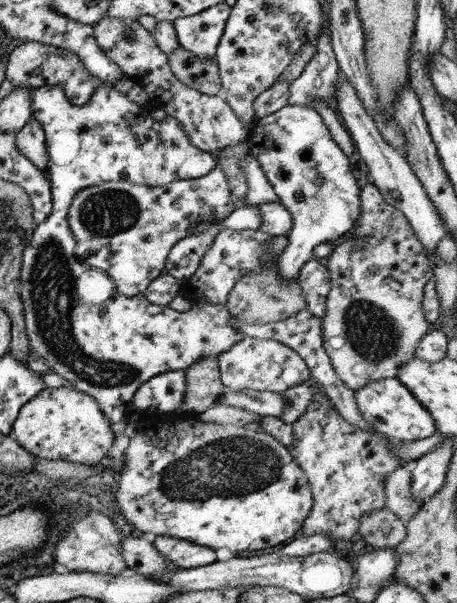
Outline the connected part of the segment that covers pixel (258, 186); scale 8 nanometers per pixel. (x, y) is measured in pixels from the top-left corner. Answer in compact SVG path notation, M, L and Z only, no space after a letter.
M249 155L243 162L248 189L243 201L246 206L258 206L262 204L276 203L279 197L276 195L272 184L266 179L258 160Z

